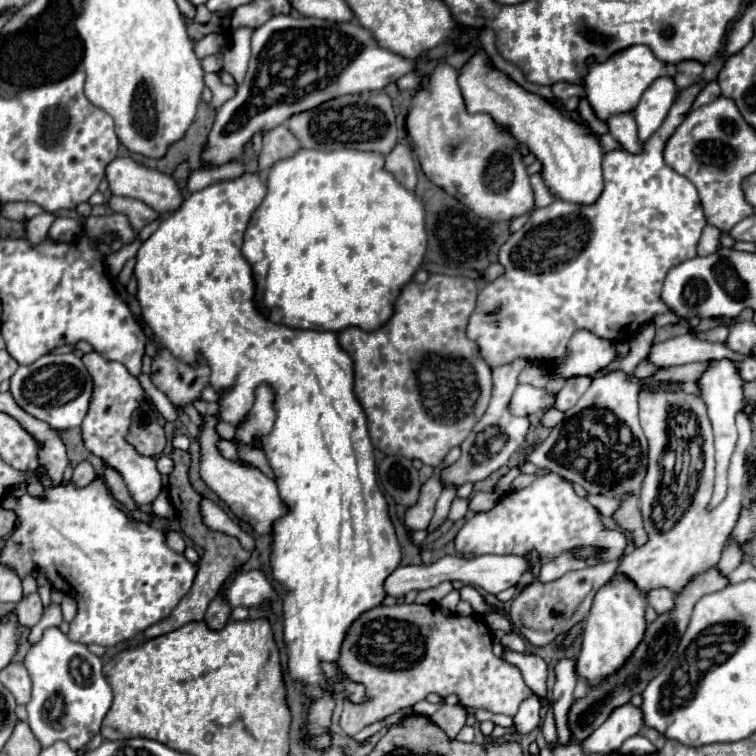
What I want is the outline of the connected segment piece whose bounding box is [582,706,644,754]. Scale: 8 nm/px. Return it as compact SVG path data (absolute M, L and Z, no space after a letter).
M620 706L616 708L610 718L600 726L588 742L582 742L584 752L598 752L598 754L610 754L618 752L622 742L634 734L640 732L644 726L644 714L638 706Z

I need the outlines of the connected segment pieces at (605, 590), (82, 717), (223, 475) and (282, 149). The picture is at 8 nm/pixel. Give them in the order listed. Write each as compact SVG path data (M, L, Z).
M616 572L596 592L590 614L584 622L582 652L576 664L576 670L582 678L586 678L588 682L596 682L596 678L604 678L604 674L612 674L612 670L618 670L624 664L624 658L632 654L632 650L636 648L636 642L644 638L646 606L648 602L644 602L642 590L626 574L620 574L620 572Z
M46 628L42 638L30 646L24 666L32 678L32 698L26 704L28 724L42 748L56 740L68 742L72 750L88 744L110 710L112 690L102 674L102 660L84 644L70 642L60 628Z
M202 414L200 436L198 436L200 476L208 484L208 488L212 488L220 496L220 500L224 500L228 504L228 508L242 522L248 522L258 534L270 534L272 532L272 522L276 518L280 518L280 514L284 514L284 506L280 506L280 496L276 494L276 482L252 464L240 464L238 460L224 458L218 450L218 442L222 438L216 432L216 426L218 426L218 416L204 416Z
M286 124L266 130L264 142L262 142L262 152L260 152L262 174L266 174L268 166L272 166L272 162L276 162L276 158L288 158L298 148L300 148L300 142L296 142L296 138L292 138L292 132L288 130Z

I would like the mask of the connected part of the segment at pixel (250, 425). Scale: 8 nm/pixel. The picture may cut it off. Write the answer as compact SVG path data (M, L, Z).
M260 386L256 390L256 402L252 406L252 414L248 414L248 422L236 430L240 442L256 446L256 434L268 434L276 420L276 412L272 410L272 390L268 386Z

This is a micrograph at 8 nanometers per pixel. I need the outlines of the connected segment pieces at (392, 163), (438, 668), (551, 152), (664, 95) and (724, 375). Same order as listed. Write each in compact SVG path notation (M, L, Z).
M398 144L388 156L386 156L386 166L384 166L390 174L394 174L394 178L406 188L406 190L414 190L416 188L416 168L414 168L414 158L412 158L412 150L404 144Z
M434 604L378 606L364 612L350 626L340 660L336 664L324 664L324 672L334 678L336 666L352 680L366 684L366 694L370 698L364 704L344 704L340 726L350 736L398 710L412 708L432 692L444 698L456 694L464 706L506 716L514 716L520 702L532 694L520 670L492 654L492 636L480 618L446 616Z
M480 48L480 52L464 66L460 72L460 88L466 100L468 112L488 112L500 126L506 126L512 136L530 148L538 160L542 160L544 170L542 178L550 192L556 198L574 204L592 204L602 194L602 148L600 142L588 134L588 130L574 120L564 118L552 104L548 104L542 96L526 92L518 86L508 74L490 68L488 56Z
M670 76L656 78L648 90L642 94L638 106L634 108L634 118L638 124L640 142L646 142L664 122L672 102L676 98L676 86Z
M712 360L708 370L704 372L704 376L700 378L700 396L708 406L708 416L712 420L712 428L714 428L714 444L716 444L716 488L714 488L714 496L712 496L712 506L716 506L724 494L726 494L726 472L728 472L728 464L730 464L730 456L734 452L736 440L738 440L738 432L736 432L736 414L740 410L744 412L752 412L750 404L746 402L744 394L742 394L742 384L744 380L738 376L738 370L734 368L732 360Z

